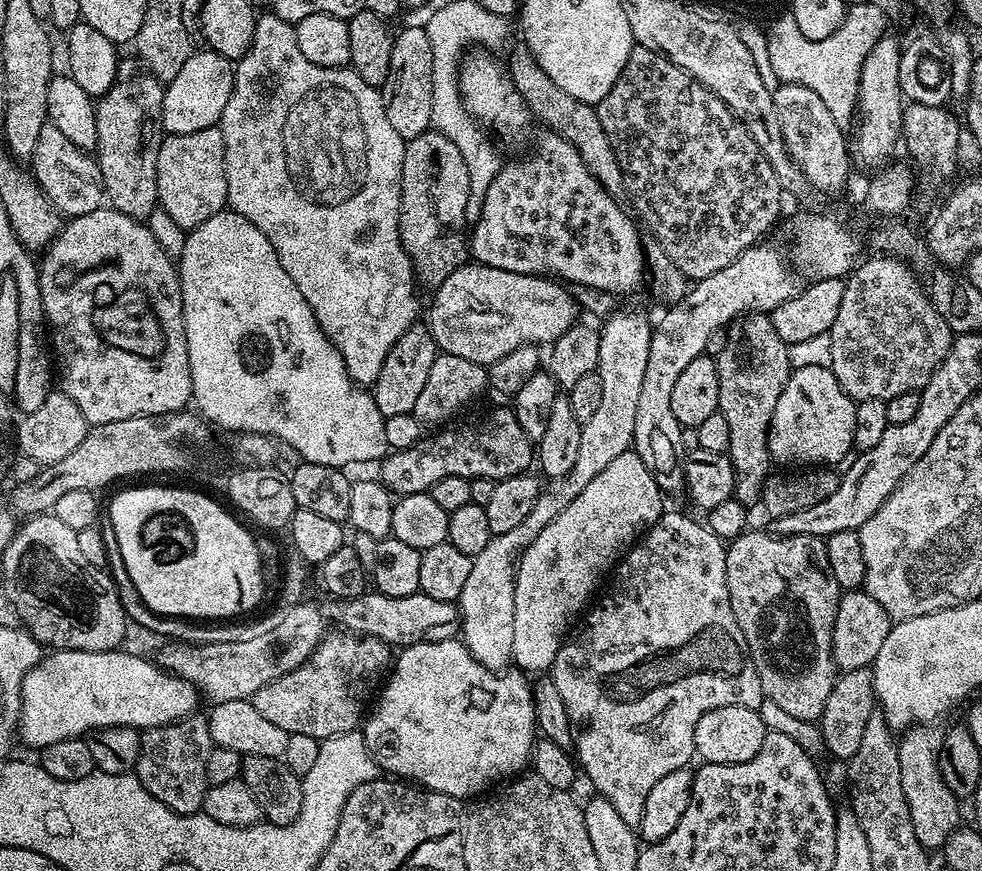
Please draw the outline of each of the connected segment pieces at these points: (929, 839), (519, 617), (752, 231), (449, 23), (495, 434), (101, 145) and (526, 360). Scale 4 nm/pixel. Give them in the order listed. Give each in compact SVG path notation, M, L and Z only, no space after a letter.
M913 726L903 733L904 741L897 743L898 770L902 770L902 794L906 794L906 806L910 806L910 818L914 822L914 834L918 834L918 842L929 850L943 849L946 838L958 827L961 827L960 808L961 801L946 786L940 769L940 747L944 741L944 732L936 726Z
M629 450L618 454L618 458L614 458L614 462L610 462L610 466L606 466L606 470L598 474L598 478L590 481L586 490L582 490L582 494L578 494L578 498L574 498L574 502L570 502L570 506L566 506L562 514L558 514L558 518L554 518L554 522L550 522L550 526L546 526L546 530L542 530L542 534L534 538L534 542L530 542L530 546L516 561L514 582L512 650L514 664L519 671L525 674L544 674L551 669L558 650L569 635L568 627L571 626L572 619L576 615L579 617L589 607L590 601L597 595L596 587L599 586L600 579L604 575L605 579L628 549L658 522L660 513L666 508L663 499L665 497L658 482L654 482L650 470L646 470L646 462L638 458L636 451Z
M634 46L630 50L630 58L626 58L626 66L618 82L610 86L610 94L606 94L606 98L602 98L599 104L595 105L595 110L598 114L598 122L602 122L602 130L606 130L606 138L610 138L610 146L614 146L618 166L624 175L623 187L626 192L628 188L629 194L636 199L636 208L641 216L639 219L641 221L644 219L648 223L648 228L652 231L649 233L662 246L670 262L674 262L674 266L678 266L678 270L682 270L682 274L688 277L689 281L695 282L702 278L710 278L710 274L718 274L718 270L730 266L730 262L734 262L738 254L751 248L761 238L767 237L764 235L771 230L772 223L780 216L782 189L778 178L774 170L770 170L770 162L762 159L758 146L750 138L746 126L742 126L742 122L737 120L736 115L709 88L699 84L691 74L683 72L681 68L674 66L674 62L670 62L654 50Z
M475 2L444 4L426 21L430 54L434 54L434 106L430 106L432 128L446 134L446 138L450 138L454 146L458 146L458 151L466 161L466 171L470 174L470 198L466 202L466 218L469 222L475 222L482 214L482 202L486 198L486 190L490 190L490 182L494 182L502 158L496 154L497 145L489 139L485 129L481 128L464 108L458 79L460 59L466 50L473 46L479 46L484 50L497 50L496 48L502 47L504 39L508 36L508 24L509 21L505 17L492 14Z
M511 407L496 408L489 416L481 418L477 424L464 424L461 428L452 428L456 426L444 426L433 436L428 434L421 435L420 440L414 446L409 448L398 448L389 451L383 460L379 461L378 479L380 483L386 485L388 491L397 497L418 494L419 492L429 491L438 478L450 478L451 476L461 476L467 480L477 480L486 478L487 480L505 480L511 476L517 476L531 469L534 464L534 444L533 441L526 438L522 426L518 426L518 418Z
M135 59L119 61L116 81L104 96L95 101L96 121L98 122L98 142L94 149L96 165L102 170L104 195L107 203L122 214L144 222L158 207L158 150L165 135L162 126L162 98L165 85Z
M535 347L519 348L506 358L498 358L489 368L483 364L466 362L466 358L458 358L454 354L437 355L434 366L430 366L430 374L426 378L426 387L422 389L422 394L418 394L418 402L414 402L412 415L420 419L421 425L436 424L432 426L444 426L452 420L475 396L480 396L484 392L484 387L488 384L488 376L492 379L492 384L501 392L505 398L511 397L531 378L532 373L537 371Z

